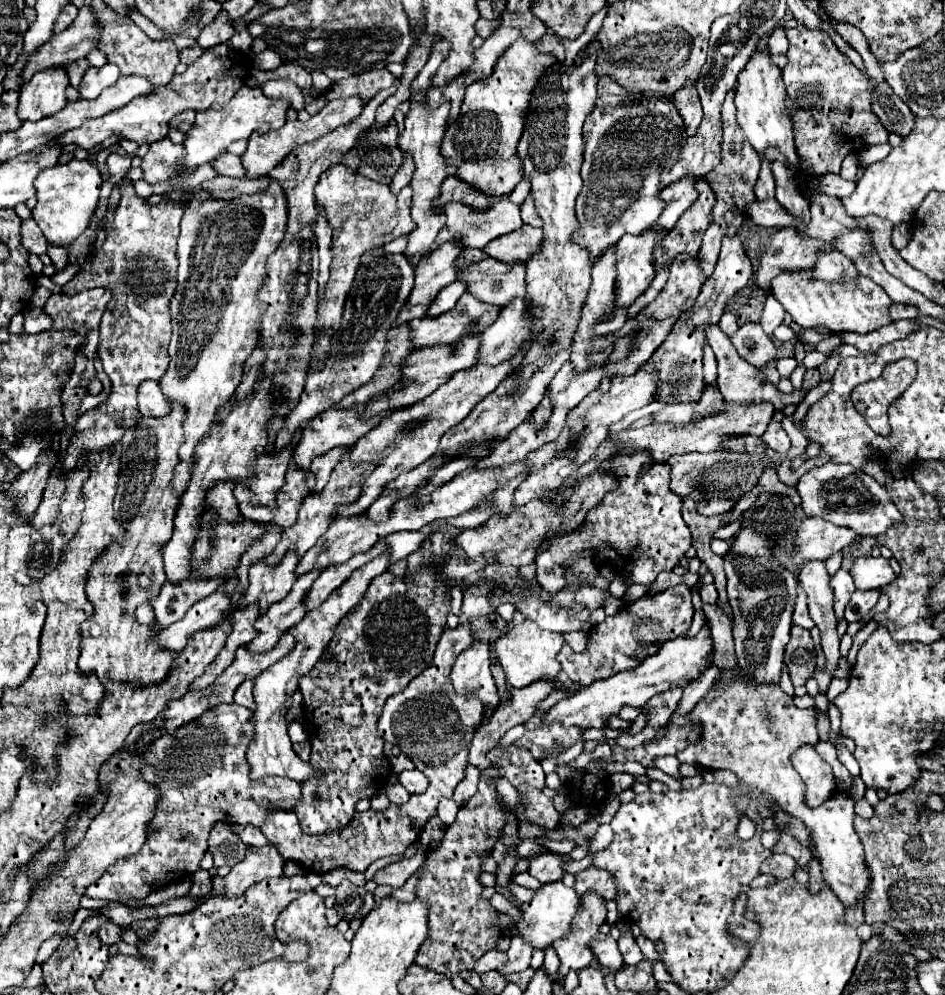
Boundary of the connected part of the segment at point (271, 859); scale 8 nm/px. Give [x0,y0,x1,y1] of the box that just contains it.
[212,845,284,899]

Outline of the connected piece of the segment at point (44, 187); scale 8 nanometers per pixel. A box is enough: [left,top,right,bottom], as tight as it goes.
[32,159,102,247]

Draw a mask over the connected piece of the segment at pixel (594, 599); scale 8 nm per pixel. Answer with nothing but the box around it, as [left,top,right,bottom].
[576,587,610,609]

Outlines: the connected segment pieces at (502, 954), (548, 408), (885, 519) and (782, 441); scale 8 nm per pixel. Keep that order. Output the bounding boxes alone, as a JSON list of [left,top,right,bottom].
[[474,949,508,973],[526,389,552,431],[796,463,902,537],[762,419,790,451]]

